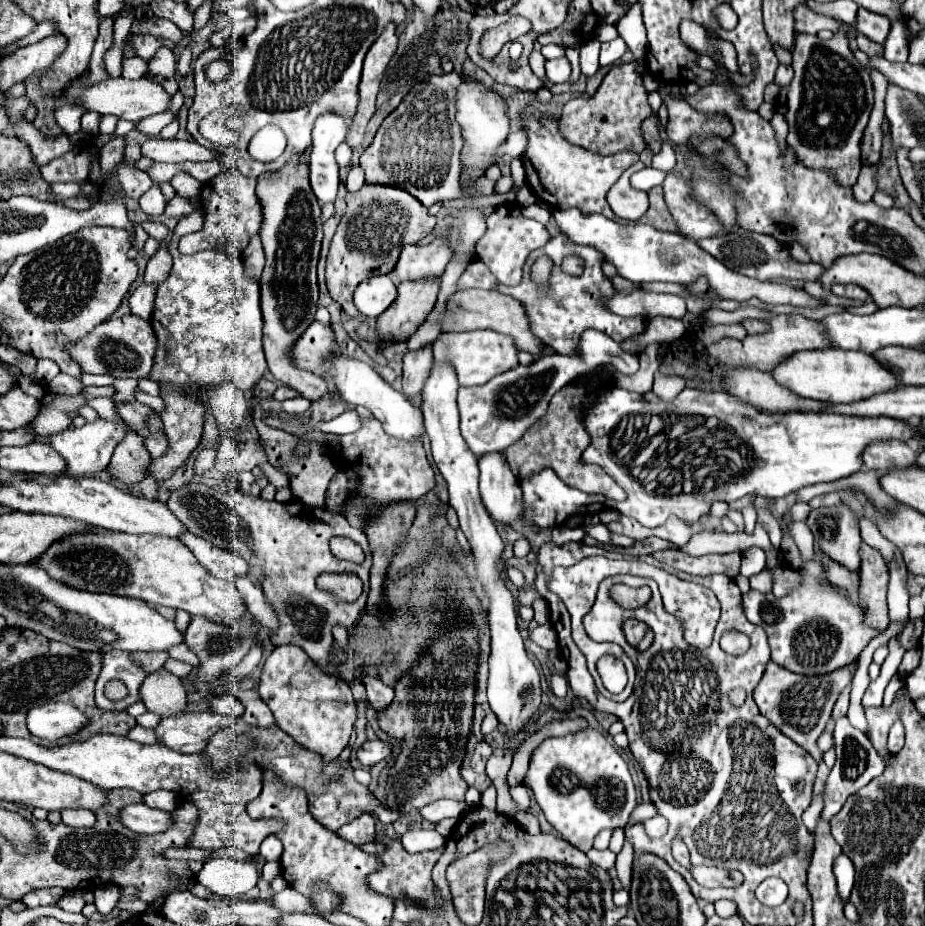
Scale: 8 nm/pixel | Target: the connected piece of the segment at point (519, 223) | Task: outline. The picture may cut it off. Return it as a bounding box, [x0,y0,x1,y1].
[476,202,552,284]

